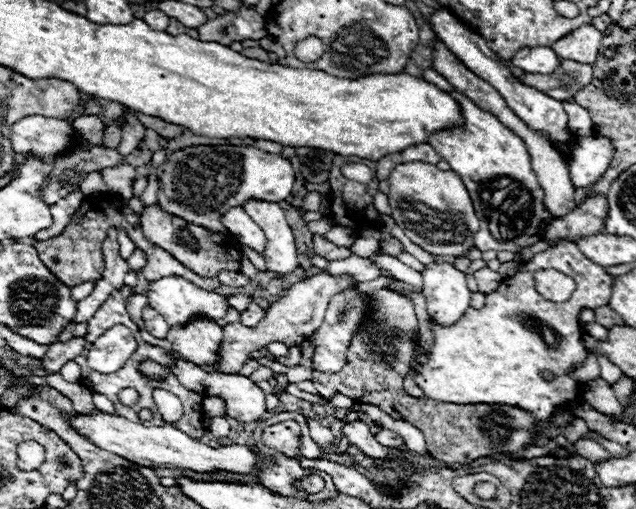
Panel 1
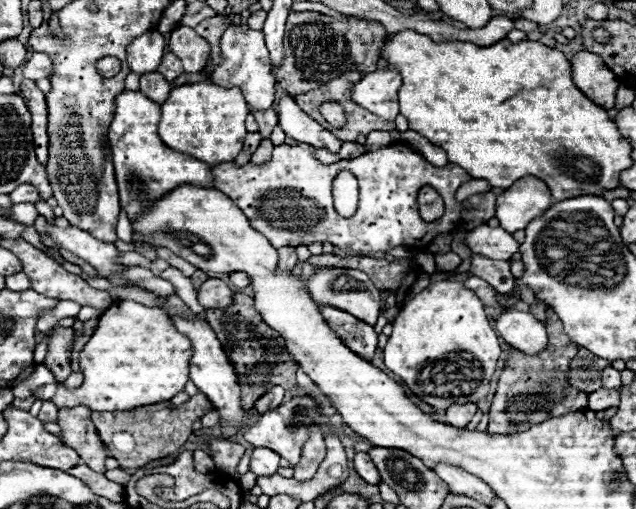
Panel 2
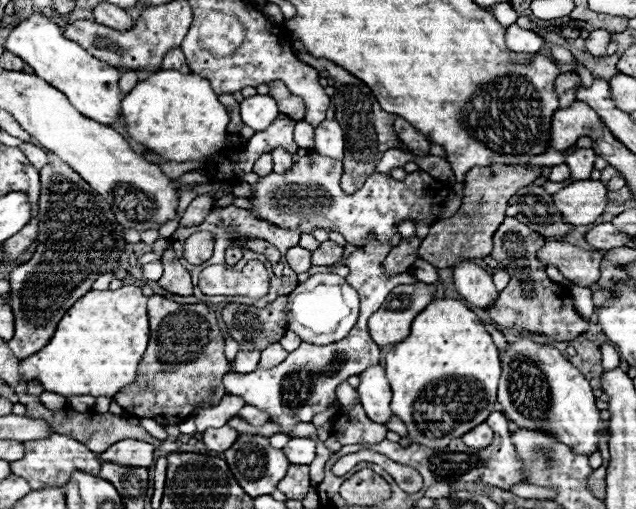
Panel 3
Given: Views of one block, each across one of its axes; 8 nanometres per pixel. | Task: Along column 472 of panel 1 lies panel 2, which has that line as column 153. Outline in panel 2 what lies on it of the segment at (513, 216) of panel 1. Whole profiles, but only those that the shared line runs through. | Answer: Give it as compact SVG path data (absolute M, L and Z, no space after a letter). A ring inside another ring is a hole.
M126 90L116 98L116 114L108 130L108 146L112 150L112 162L116 168L120 206L130 222L142 218L158 198L182 184L214 188L210 164L168 148L158 136L158 124L160 106L148 100L144 94Z

